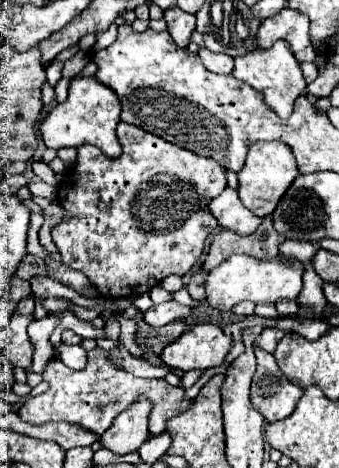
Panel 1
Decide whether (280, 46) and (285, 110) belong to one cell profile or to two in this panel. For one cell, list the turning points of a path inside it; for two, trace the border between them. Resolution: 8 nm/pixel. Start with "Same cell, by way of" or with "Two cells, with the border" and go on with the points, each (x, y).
Same cell, by way of (279, 103)

